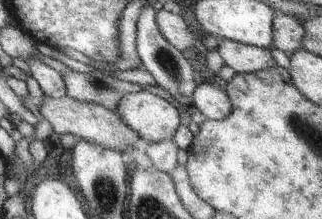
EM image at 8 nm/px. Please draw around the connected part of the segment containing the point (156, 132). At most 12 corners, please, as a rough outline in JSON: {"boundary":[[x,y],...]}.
{"boundary":[[149,90],[115,112],[149,143],[172,140],[179,110]]}

